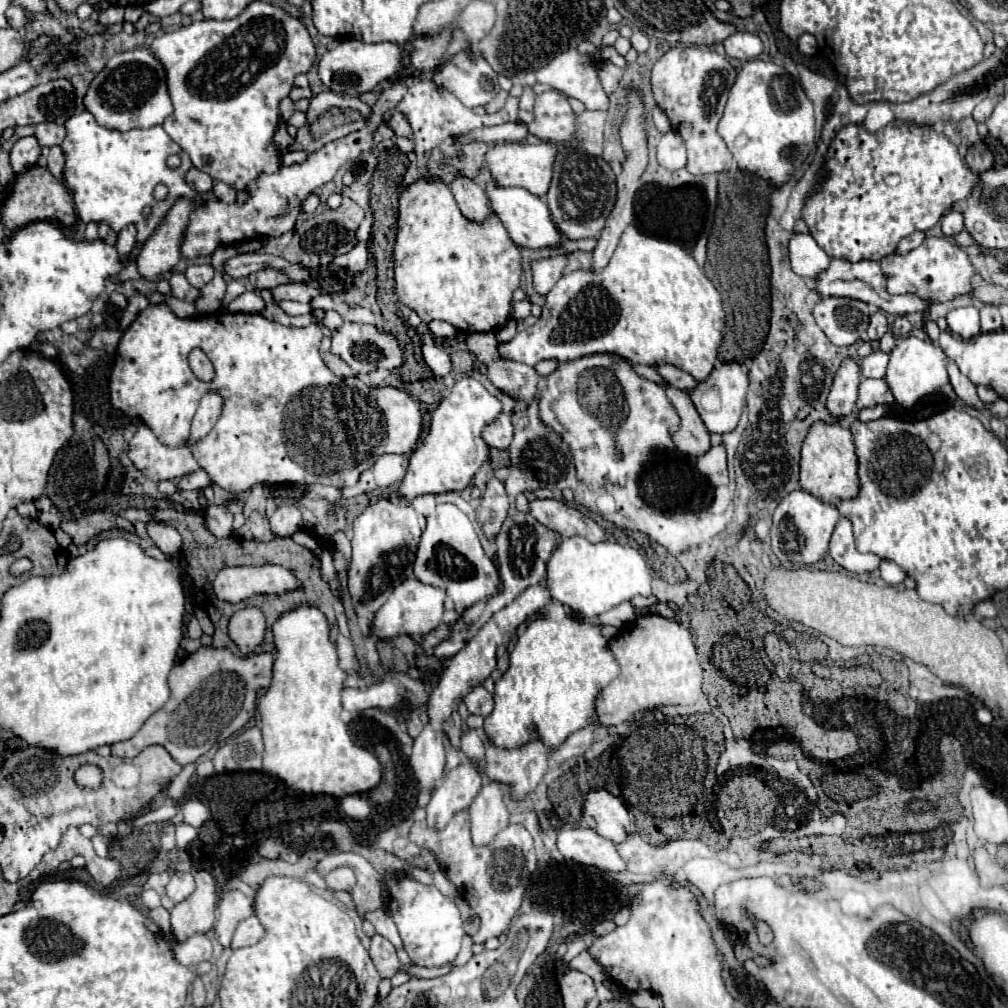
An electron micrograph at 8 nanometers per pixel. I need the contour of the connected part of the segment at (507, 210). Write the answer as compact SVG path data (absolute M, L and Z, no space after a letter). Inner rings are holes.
M487 169L481 170L478 177L483 178L485 193L489 197L489 205L493 209L493 213L505 225L505 229L507 229L507 233L515 245L537 249L537 247L557 247L561 241L565 241L565 237L561 237L561 233L557 233L557 225L553 225L553 219L549 217L549 209L547 209L543 199L539 199L537 195L529 193L523 187L497 185Z

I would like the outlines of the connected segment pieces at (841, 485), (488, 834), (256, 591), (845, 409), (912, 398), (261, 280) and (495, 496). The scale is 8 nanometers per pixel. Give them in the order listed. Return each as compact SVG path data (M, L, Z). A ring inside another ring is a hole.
M817 421L801 449L801 487L817 497L823 503L839 503L843 499L853 499L859 493L859 477L857 477L859 457L855 453L855 443L851 431L841 427L839 423L823 423Z
M487 781L481 787L481 793L477 793L473 805L469 807L473 845L489 845L495 839L495 835L509 825L505 797L507 789L501 783Z
M281 565L225 567L213 581L213 593L227 603L241 603L253 595L283 595L299 587L293 571Z
M855 359L845 361L845 365L841 365L841 369L837 371L837 377L831 385L831 393L825 405L833 419L841 419L855 409L859 381L861 381L861 371L857 367L857 361Z
M905 337L891 351L891 359L889 359L889 365L887 365L885 381L887 381L889 391L893 393L895 401L901 407L909 409L921 397L931 395L939 387L949 383L949 375L947 375L947 367L945 367L945 353L933 341L921 341L917 337Z
M261 269L257 273L251 273L247 279L255 289L273 289L281 283L291 283L289 275L285 275L277 269Z
M497 477L489 479L481 505L477 509L477 523L481 525L481 529L489 539L493 539L497 535L497 529L501 529L507 517L507 509L509 509L509 501L503 483Z

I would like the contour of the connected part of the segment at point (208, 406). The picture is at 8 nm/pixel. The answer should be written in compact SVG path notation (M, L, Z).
M209 389L201 397L197 415L193 419L193 429L191 429L193 441L201 439L203 435L207 435L213 429L213 425L217 423L219 415L221 415L221 409L223 409L223 395L219 391L215 391L215 389Z

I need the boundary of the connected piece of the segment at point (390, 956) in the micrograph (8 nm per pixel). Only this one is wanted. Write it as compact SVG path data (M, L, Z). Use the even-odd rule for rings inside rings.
M373 935L371 937L371 947L369 947L369 953L371 953L371 959L379 971L381 977L393 977L401 965L399 957L397 957L397 951L395 947L381 935Z

